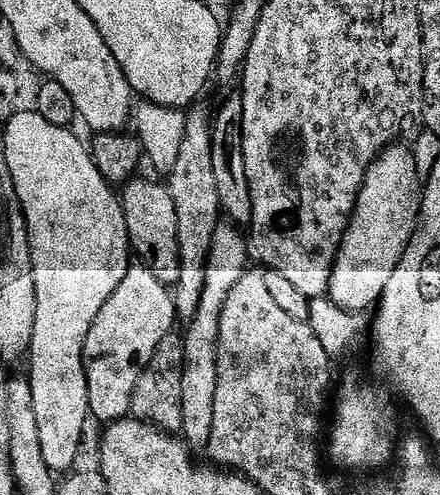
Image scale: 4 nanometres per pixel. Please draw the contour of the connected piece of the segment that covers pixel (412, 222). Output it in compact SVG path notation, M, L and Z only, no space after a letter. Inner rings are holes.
M401 145L389 146L372 162L338 246L327 296L344 310L364 313L369 305L372 307L380 301L387 280L397 274L402 252L416 230L421 179L413 152Z

